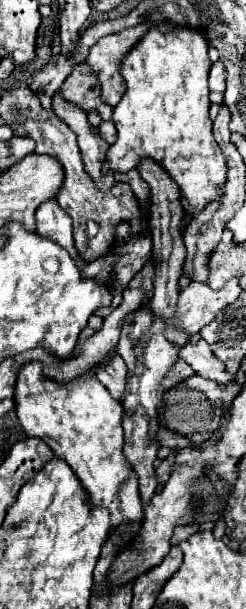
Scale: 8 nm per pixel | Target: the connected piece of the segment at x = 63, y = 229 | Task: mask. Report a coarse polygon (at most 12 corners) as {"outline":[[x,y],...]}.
{"outline":[[56,198],[36,210],[36,230],[76,252],[72,218]]}

